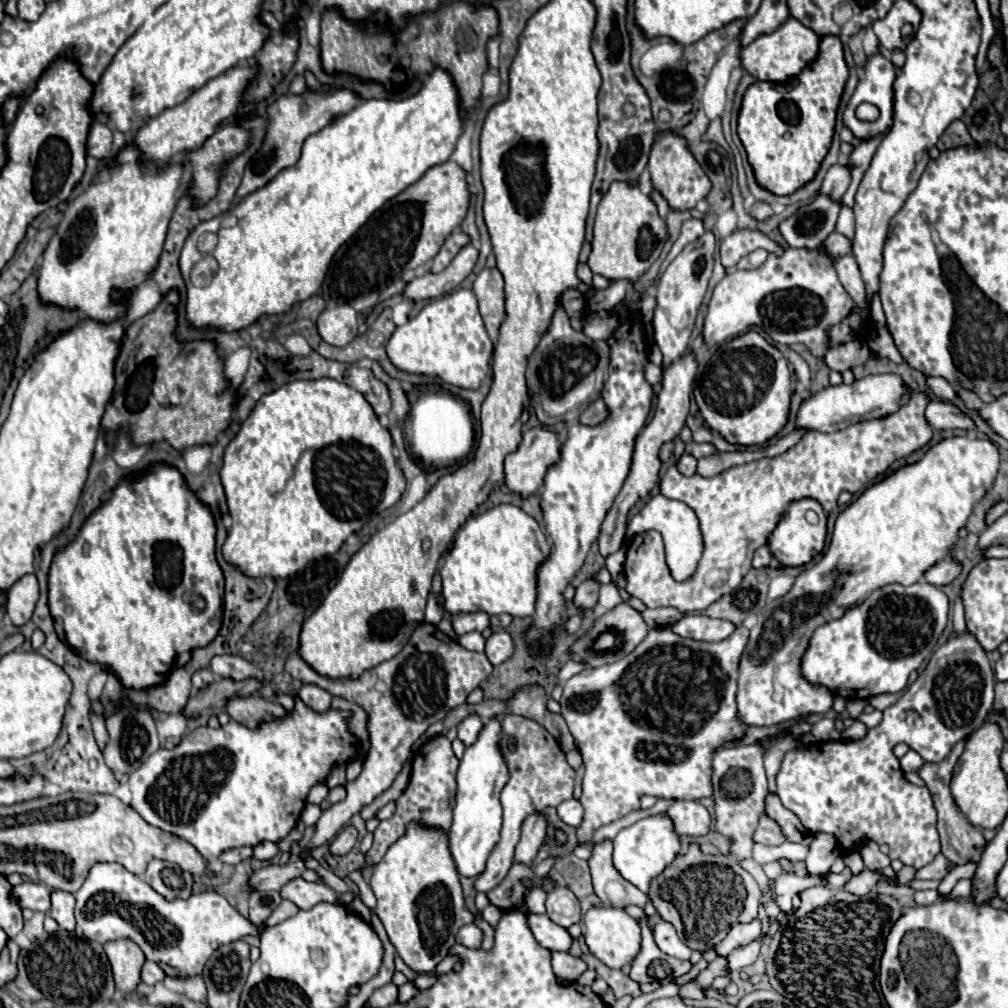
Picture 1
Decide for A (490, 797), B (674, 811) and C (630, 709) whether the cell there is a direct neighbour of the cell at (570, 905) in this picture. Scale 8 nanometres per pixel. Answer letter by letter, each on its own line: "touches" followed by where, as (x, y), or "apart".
A: apart
B: apart
C: apart

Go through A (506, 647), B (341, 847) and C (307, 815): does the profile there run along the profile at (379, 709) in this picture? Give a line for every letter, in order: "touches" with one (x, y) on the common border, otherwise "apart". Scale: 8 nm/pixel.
A: touches (489, 660)
B: touches (337, 834)
C: touches (318, 819)

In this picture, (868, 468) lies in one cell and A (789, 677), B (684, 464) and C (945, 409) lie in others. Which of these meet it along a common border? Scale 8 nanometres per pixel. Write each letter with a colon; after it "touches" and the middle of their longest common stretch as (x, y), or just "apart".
A: touches (881, 478)
B: touches (681, 472)
C: touches (925, 418)

